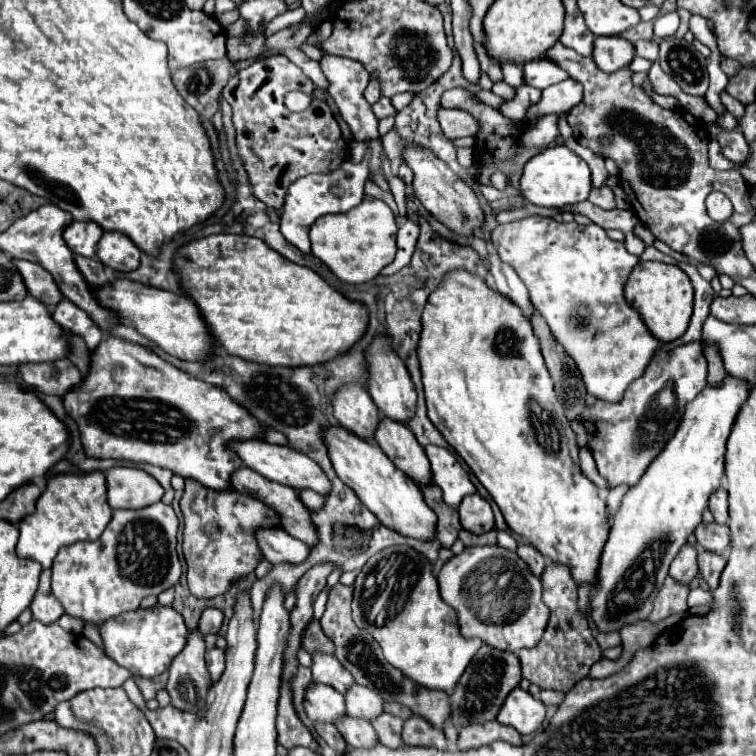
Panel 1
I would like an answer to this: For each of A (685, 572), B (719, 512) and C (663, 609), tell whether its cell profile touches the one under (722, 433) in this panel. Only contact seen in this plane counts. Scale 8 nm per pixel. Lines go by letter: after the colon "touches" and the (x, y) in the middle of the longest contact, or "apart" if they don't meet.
A: touches (674, 558)
B: touches (712, 493)
C: touches (656, 596)

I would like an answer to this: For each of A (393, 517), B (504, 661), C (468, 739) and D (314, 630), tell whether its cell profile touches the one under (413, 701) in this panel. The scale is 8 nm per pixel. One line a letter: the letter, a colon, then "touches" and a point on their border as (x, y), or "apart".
A: apart
B: touches (449, 707)
C: apart
D: touches (327, 637)

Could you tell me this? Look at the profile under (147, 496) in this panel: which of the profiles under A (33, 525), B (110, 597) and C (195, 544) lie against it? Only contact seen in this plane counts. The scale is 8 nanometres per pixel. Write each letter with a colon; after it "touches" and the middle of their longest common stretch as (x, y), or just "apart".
A: touches (106, 489)
B: touches (137, 508)
C: apart

